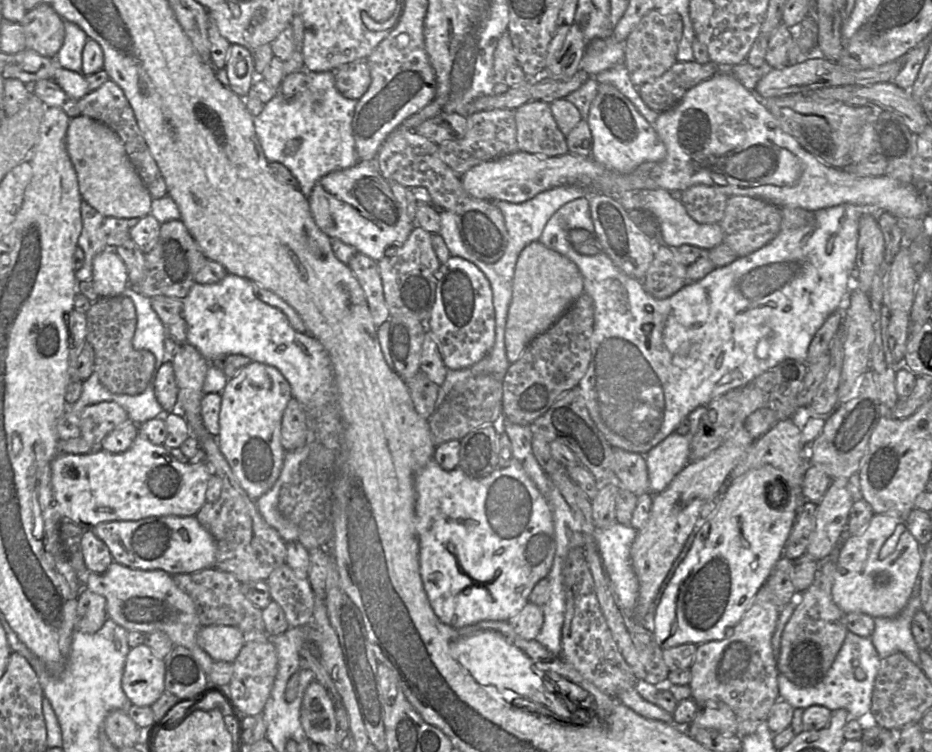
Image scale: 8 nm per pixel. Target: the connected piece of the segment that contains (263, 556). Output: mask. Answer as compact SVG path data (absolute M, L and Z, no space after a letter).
M207 430L207 434L198 440L199 447L205 451L213 473L222 479L219 499L215 502L206 502L195 515L215 541L216 556L213 567L232 573L241 583L266 581L277 567L286 563L286 542L278 531L264 520L257 509L256 502L239 484L220 451L217 437Z

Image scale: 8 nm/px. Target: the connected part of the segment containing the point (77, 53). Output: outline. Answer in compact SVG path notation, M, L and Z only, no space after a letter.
M64 21L64 42L55 60L64 69L82 71L82 52L88 40L87 34L76 24Z

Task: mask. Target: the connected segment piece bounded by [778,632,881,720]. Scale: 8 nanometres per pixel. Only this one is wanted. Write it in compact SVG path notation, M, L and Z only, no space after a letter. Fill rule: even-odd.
M848 632L832 666L824 679L814 687L799 687L792 683L785 675L779 673L778 688L779 697L788 702L794 709L806 709L812 705L825 706L831 711L845 709L850 718L857 720L870 720L872 693L875 678L880 668L881 658L875 649L871 638L863 638ZM855 667L860 667L865 678L855 678Z

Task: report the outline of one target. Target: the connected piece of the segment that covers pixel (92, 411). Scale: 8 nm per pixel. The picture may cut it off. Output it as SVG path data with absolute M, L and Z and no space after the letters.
M113 401L86 406L79 414L81 436L92 446L100 446L114 429L130 421L127 412Z

